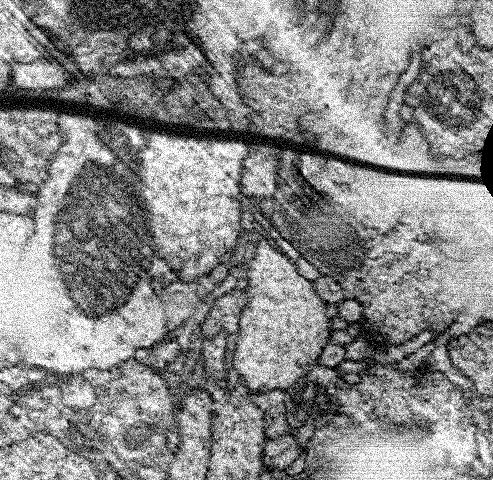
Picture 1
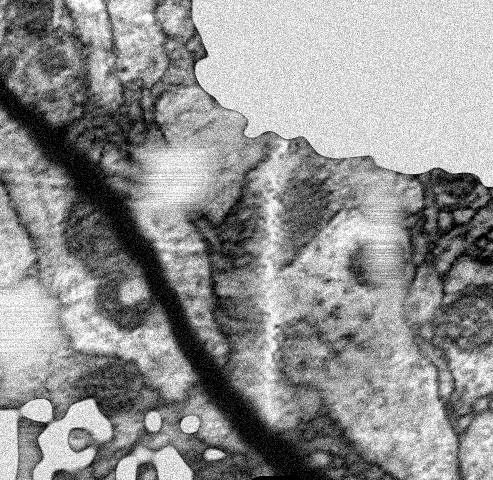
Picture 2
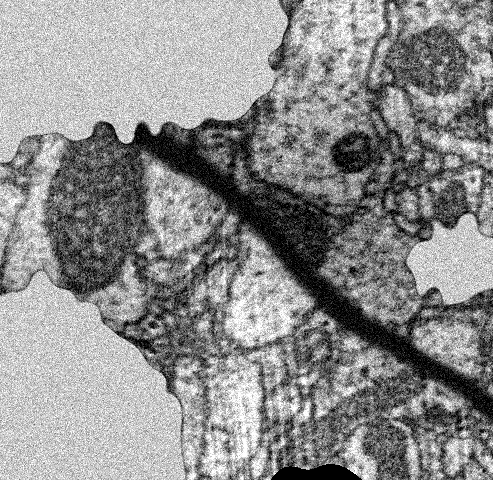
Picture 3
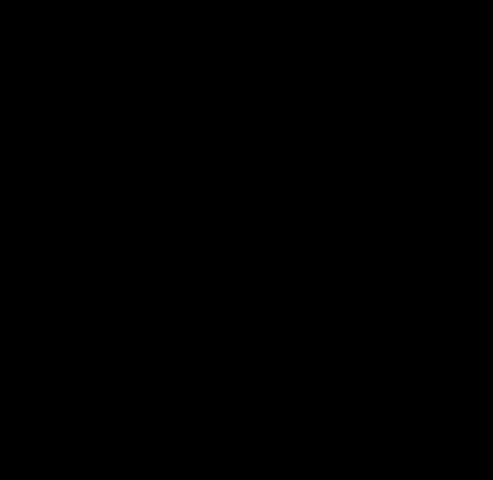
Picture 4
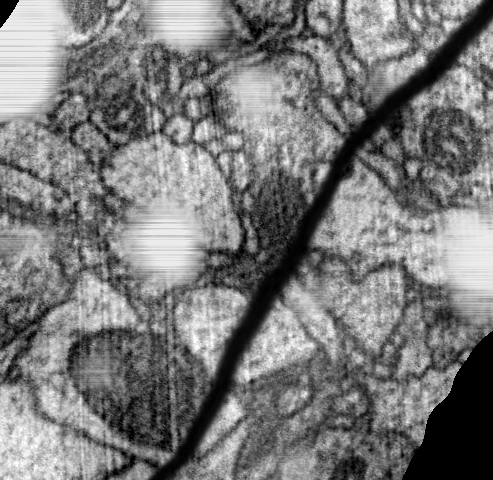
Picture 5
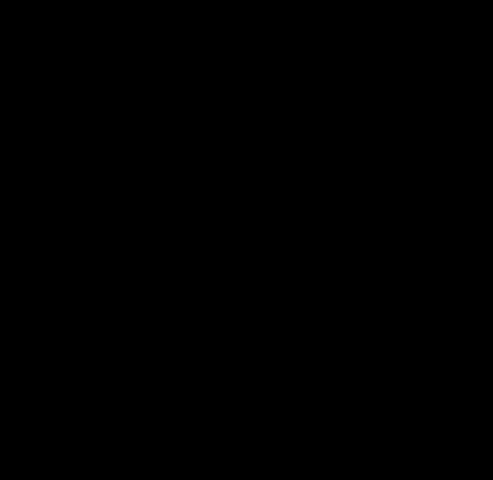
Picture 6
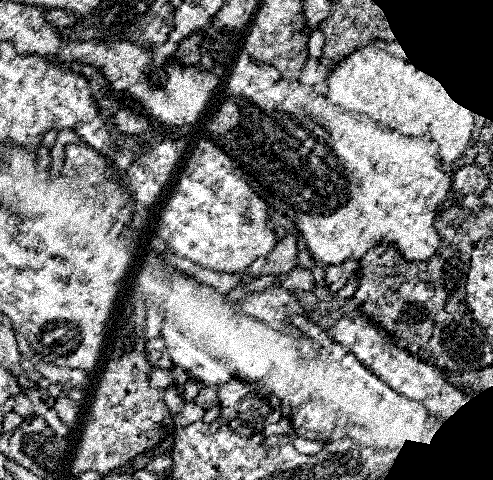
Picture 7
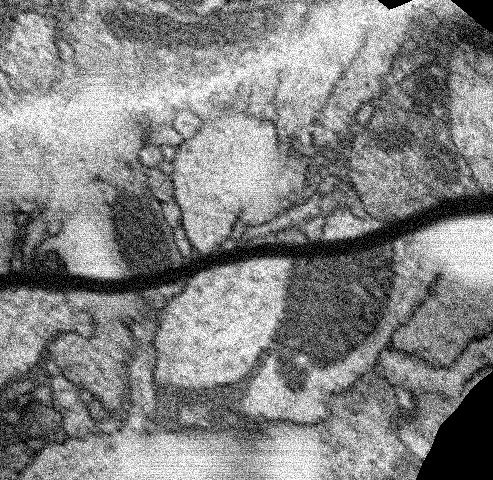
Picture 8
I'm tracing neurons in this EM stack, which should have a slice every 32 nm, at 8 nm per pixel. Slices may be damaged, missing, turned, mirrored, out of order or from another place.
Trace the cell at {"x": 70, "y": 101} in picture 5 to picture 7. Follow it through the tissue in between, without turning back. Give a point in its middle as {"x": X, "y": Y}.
{"x": 313, "y": 421}

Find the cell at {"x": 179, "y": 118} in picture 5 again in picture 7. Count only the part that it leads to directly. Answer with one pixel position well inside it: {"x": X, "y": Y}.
{"x": 209, "y": 397}

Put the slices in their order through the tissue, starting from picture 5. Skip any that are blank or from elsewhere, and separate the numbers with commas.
5, 8, 1, 3, 7, 2

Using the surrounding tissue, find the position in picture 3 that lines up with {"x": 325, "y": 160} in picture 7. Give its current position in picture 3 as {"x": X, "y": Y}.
{"x": 69, "y": 239}

